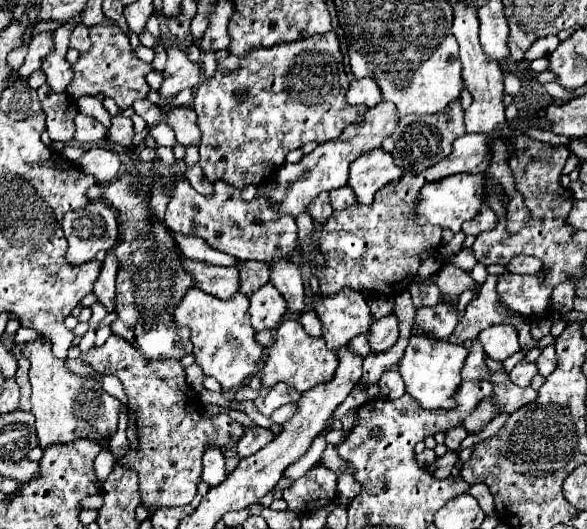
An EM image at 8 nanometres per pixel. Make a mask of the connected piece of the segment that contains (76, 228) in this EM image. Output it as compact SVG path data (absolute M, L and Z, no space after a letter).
M87 203L81 209L65 213L63 231L69 241L67 261L81 265L95 259L99 251L107 251L117 239L117 217L115 211L103 203Z

